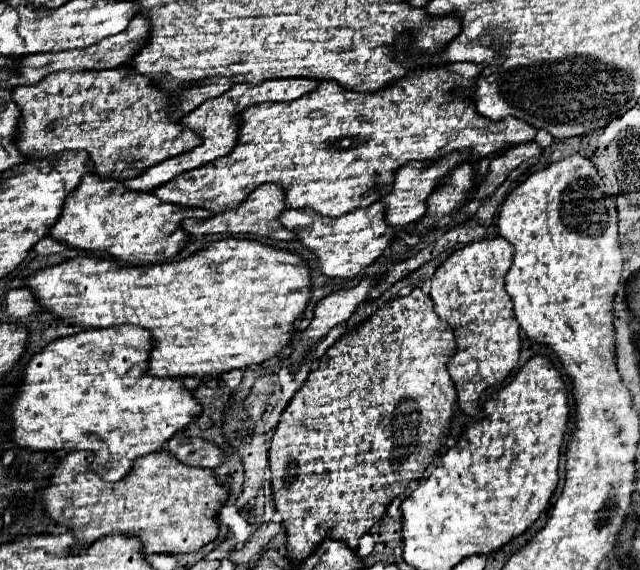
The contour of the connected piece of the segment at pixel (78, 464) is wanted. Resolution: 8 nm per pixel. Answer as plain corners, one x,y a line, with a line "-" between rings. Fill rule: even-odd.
74,451
58,467
50,485
44,489
44,507
52,521
72,529
76,537
74,551
86,541
86,547
110,533
134,535
144,543
146,553
192,553
214,541
220,533
218,511
230,491
218,481
212,469
188,467
172,453
158,451
140,457
136,469
124,481
108,483
90,471
92,451

